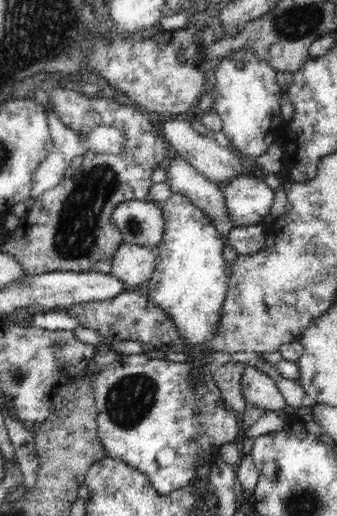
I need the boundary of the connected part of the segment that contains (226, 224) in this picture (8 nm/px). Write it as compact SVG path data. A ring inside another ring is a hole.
M175 154L167 159L167 162L169 166L165 183L171 186L173 193L188 197L193 205L214 218L215 227L220 230L223 237L226 237L230 230L235 229L227 209L226 198L218 184L204 178L194 166Z

